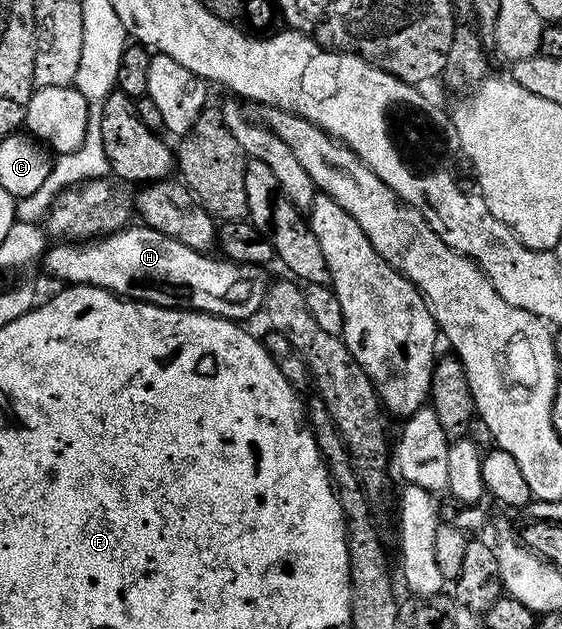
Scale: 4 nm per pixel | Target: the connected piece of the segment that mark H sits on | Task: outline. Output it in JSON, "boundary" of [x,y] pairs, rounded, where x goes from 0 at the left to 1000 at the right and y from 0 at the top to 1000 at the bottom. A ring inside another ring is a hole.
{"boundary":[[[246,361],[214,362],[210,369],[198,369],[167,382],[93,386],[80,402],[84,426],[101,444],[112,445],[105,448],[119,455],[164,452],[230,477],[251,477],[256,483],[370,496],[374,502],[397,502],[420,512],[440,512],[459,490],[463,494],[470,488],[479,445],[477,440],[468,440],[466,424],[452,420],[416,420],[411,413],[343,397],[270,362]]]}

